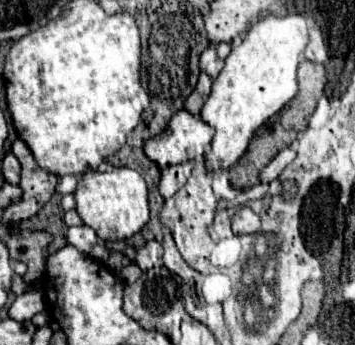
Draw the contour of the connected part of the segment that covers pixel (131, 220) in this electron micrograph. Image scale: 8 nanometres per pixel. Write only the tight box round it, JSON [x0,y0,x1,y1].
[75,168,149,242]

